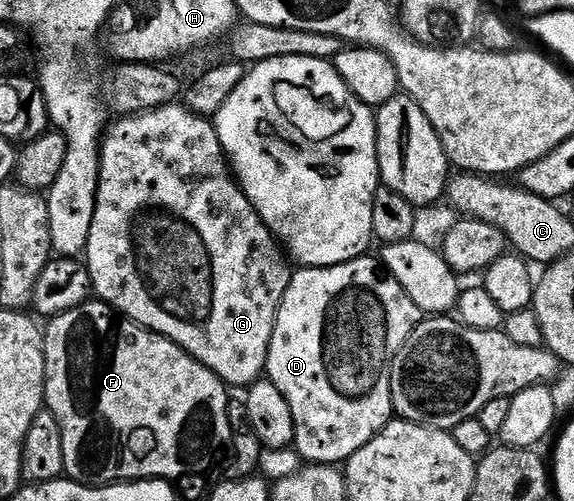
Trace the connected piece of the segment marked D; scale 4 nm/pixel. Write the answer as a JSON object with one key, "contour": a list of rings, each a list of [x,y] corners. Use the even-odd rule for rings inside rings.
{"contour":[[[369,257],[351,259],[350,261],[339,263],[333,267],[305,267],[297,270],[295,274],[293,274],[290,285],[282,297],[280,308],[276,314],[276,320],[274,321],[274,333],[270,337],[270,349],[268,350],[268,366],[266,368],[266,375],[267,378],[272,380],[273,385],[282,393],[282,397],[286,397],[286,405],[290,405],[290,413],[294,413],[294,425],[296,426],[296,442],[294,444],[294,450],[300,454],[301,460],[308,465],[343,464],[354,453],[358,453],[358,449],[362,449],[362,445],[366,445],[369,441],[371,441],[372,438],[374,438],[374,436],[376,436],[376,434],[380,432],[381,429],[383,429],[393,418],[392,381],[394,378],[394,367],[392,371],[391,363],[395,361],[396,354],[398,354],[398,359],[401,352],[405,350],[406,344],[409,340],[411,340],[412,336],[415,335],[416,328],[419,327],[422,322],[422,313],[418,309],[418,305],[414,305],[414,301],[410,301],[410,297],[406,293],[406,289],[402,289],[402,285],[398,285],[397,280],[382,283],[382,277],[380,277],[380,275],[376,275],[376,271],[382,266],[381,260],[379,258],[368,258]],[[352,287],[366,287],[366,293],[380,293],[380,299],[382,299],[382,295],[384,295],[384,297],[386,297],[386,317],[384,317],[384,311],[382,311],[380,303],[376,303],[376,299],[372,299],[372,297],[376,297],[376,295],[366,295],[366,297],[364,297],[364,295],[356,295],[356,293],[350,293],[350,291],[352,291]],[[340,293],[350,293],[350,299],[352,299],[352,301],[358,301],[358,307],[352,307],[354,303],[350,303],[350,313],[352,313],[352,317],[354,317],[354,309],[356,309],[356,311],[358,311],[356,315],[358,315],[358,317],[364,317],[364,327],[358,323],[358,327],[352,327],[352,325],[350,325],[350,327],[336,327],[336,329],[332,327],[332,333],[328,333],[328,331],[324,333],[324,329],[322,329],[322,327],[324,327],[324,319],[326,319],[326,307],[328,307],[328,303],[330,303],[330,297],[338,297]],[[328,355],[332,355],[332,357],[340,357],[340,359],[336,359],[336,361],[342,361],[342,363],[324,363],[326,359],[322,359],[322,357],[328,357]],[[370,363],[374,363],[374,365],[372,365],[372,367],[374,367],[374,373],[372,373],[372,375],[368,373]]]}

